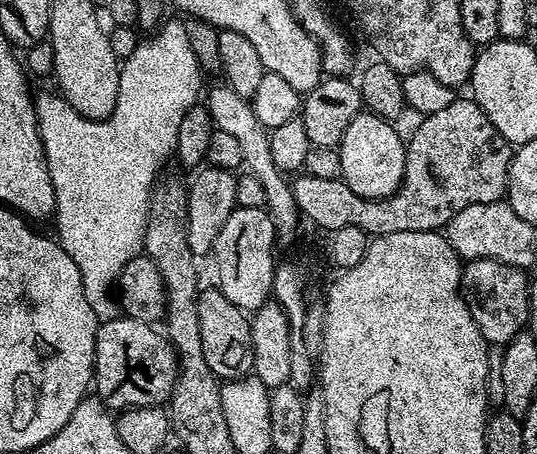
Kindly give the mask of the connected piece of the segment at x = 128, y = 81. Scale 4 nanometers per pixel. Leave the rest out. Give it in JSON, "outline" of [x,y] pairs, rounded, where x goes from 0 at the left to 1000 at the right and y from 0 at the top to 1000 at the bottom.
{"outline":[[[337,42],[309,44],[298,64],[257,95],[250,117],[223,137],[223,148],[214,244],[196,267],[149,258],[132,227],[125,227],[104,203],[71,203],[65,214],[69,278],[88,350],[88,377],[102,412],[102,522],[117,553],[125,553],[125,562],[140,570],[140,588],[147,588],[147,606],[155,615],[155,650],[162,650],[162,667],[169,667],[169,685],[177,685],[182,709],[209,707],[220,696],[222,672],[214,661],[220,610],[236,579],[264,564],[277,434],[285,427],[287,405],[296,390],[292,379],[313,346],[324,344],[333,271],[341,271],[341,253],[348,253],[348,244],[369,229],[372,214],[367,211],[374,205],[378,176],[374,141],[363,130],[363,112],[356,112],[345,48]]]}

